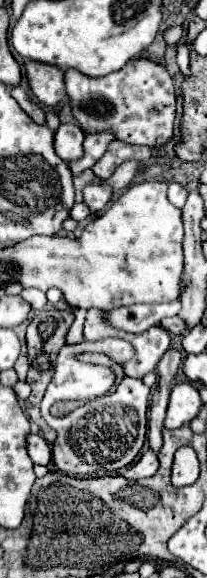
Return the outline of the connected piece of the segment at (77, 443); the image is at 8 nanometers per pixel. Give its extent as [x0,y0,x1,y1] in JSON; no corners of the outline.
[51,376,151,476]

